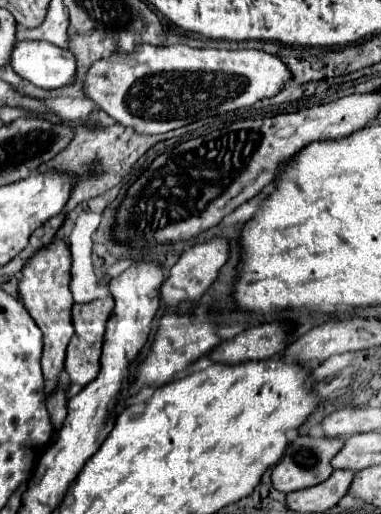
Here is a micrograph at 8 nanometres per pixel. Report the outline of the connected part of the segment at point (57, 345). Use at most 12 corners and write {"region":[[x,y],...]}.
{"region":[[64,239],[22,267],[20,299],[44,333],[46,391],[74,333]]}

